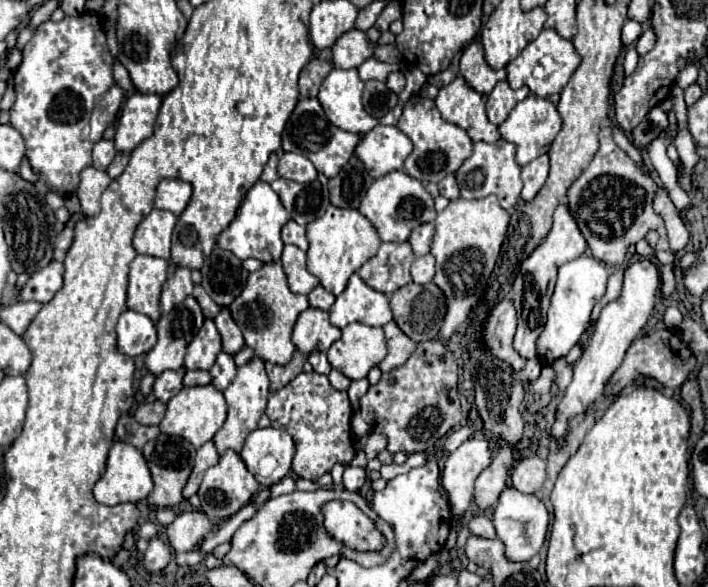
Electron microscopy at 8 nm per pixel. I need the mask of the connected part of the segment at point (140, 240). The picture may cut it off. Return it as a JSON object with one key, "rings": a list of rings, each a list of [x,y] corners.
{"rings":[[[151,210],[149,216],[143,218],[143,222],[137,226],[133,246],[137,254],[157,256],[169,260],[171,250],[171,234],[175,228],[177,216],[169,210]]]}

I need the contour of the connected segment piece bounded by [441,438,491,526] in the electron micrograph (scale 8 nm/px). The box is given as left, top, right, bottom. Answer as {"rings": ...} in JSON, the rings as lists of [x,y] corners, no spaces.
{"rings":[[[467,440],[445,460],[441,488],[451,508],[451,526],[469,510],[473,500],[473,482],[491,464],[487,440]]]}

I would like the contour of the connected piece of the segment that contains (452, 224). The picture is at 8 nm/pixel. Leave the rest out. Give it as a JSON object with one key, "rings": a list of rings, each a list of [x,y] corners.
{"rings":[[[487,196],[479,200],[457,198],[437,214],[435,218],[435,238],[431,244],[431,254],[437,260],[437,274],[433,282],[445,292],[447,316],[439,330],[441,338],[451,338],[457,328],[467,320],[469,310],[477,304],[481,292],[487,286],[487,278],[497,262],[501,244],[505,240],[509,226],[509,214],[497,202],[497,198]]]}

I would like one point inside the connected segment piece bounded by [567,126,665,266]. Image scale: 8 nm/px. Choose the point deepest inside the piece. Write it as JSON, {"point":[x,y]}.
{"point":[612,201]}

